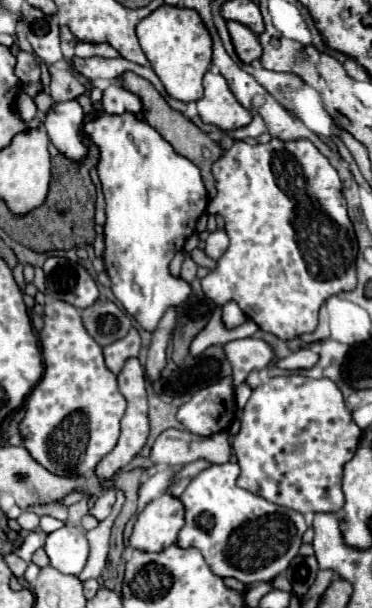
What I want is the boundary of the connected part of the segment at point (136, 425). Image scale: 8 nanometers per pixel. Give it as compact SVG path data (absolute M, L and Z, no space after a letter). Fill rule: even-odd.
M131 357L125 361L121 373L117 375L119 379L119 391L123 393L123 397L127 399L127 411L121 419L121 437L119 443L115 445L115 449L111 453L107 453L107 457L103 457L99 461L99 465L95 467L95 473L99 479L111 479L113 473L117 473L119 469L123 469L125 465L131 463L131 459L135 455L139 455L139 451L143 449L147 435L149 435L149 419L147 419L147 391L145 391L145 379L143 379L143 367L139 363L137 357Z

